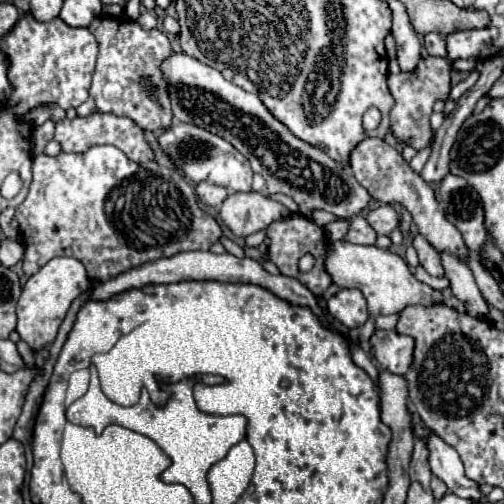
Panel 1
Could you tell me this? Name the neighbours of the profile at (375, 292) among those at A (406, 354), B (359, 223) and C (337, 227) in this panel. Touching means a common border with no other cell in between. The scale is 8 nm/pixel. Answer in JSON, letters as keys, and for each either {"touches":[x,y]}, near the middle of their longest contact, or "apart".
{"A":{"touches":[370,339]},"B":{"touches":[356,243]},"C":{"touches":[335,240]}}

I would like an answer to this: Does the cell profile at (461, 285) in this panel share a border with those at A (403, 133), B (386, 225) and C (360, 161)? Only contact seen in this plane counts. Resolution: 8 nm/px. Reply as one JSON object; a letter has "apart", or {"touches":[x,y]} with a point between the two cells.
{"A":"apart","B":"apart","C":{"touches":[452,254]}}

